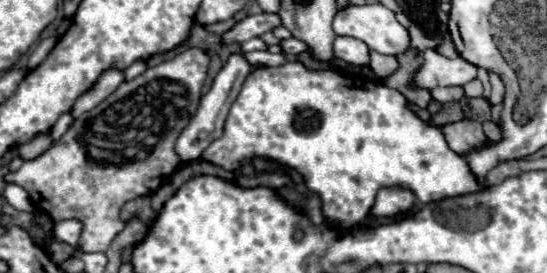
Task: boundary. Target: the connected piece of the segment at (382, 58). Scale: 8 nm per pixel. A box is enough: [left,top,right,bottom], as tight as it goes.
[369,50,397,78]

